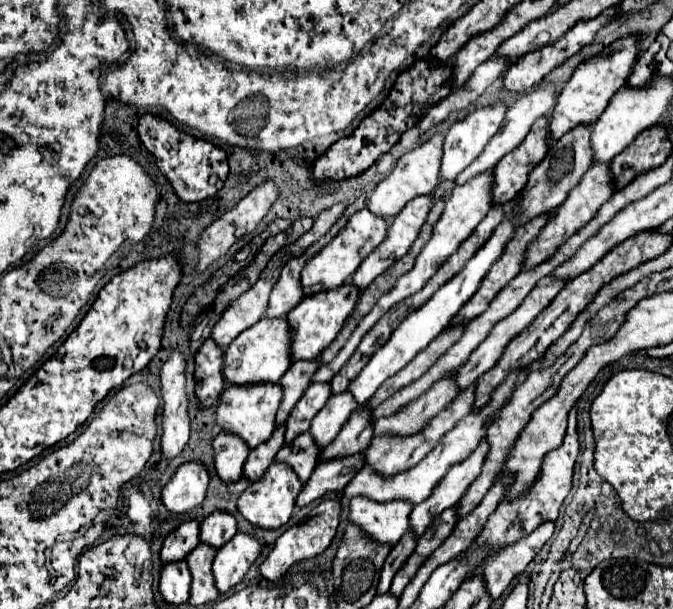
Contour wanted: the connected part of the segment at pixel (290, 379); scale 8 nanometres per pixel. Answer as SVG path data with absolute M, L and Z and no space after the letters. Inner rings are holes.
M295 361L287 373L281 377L279 385L283 389L283 399L277 411L277 425L283 425L285 419L289 417L291 409L295 407L295 403L299 401L299 397L305 393L305 389L311 383L311 375L317 371L319 363L313 361Z

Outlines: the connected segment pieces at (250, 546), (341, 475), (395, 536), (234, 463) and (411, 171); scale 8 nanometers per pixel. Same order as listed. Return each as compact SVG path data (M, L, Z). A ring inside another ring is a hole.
M237 533L229 543L225 543L217 551L213 561L213 577L219 593L229 591L245 577L247 569L259 557L259 551L261 547L257 539L245 533Z
M361 453L317 463L313 475L297 495L297 507L305 507L313 503L315 499L323 497L327 491L341 491L355 477L355 473L359 473L361 465L363 465Z
M353 497L349 503L349 521L375 543L395 545L409 529L409 513L413 505L407 501L379 503L365 497Z
M219 433L213 439L213 463L223 483L235 483L241 477L249 447L231 433Z
M435 135L431 137L427 143L423 143L421 147L405 153L395 169L391 171L391 175L387 175L377 189L373 191L373 195L367 197L367 209L371 213L377 213L381 217L385 217L385 221L393 221L395 215L405 207L407 201L421 197L421 195L431 195L433 189L439 185L439 165L441 165L441 151L443 149L443 135Z

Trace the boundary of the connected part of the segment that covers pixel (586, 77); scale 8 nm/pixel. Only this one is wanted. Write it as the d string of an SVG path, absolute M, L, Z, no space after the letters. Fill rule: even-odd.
M623 37L615 43L611 43L601 55L581 63L575 73L571 75L571 79L567 81L567 85L563 87L563 91L557 97L557 105L551 113L549 119L549 141L557 141L559 137L563 137L565 131L577 127L577 125L591 125L609 105L609 99L615 95L615 91L619 87L625 85L631 67L635 63L637 57L637 37Z

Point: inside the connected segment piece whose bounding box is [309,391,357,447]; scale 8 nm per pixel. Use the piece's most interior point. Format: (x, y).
(324, 428)

